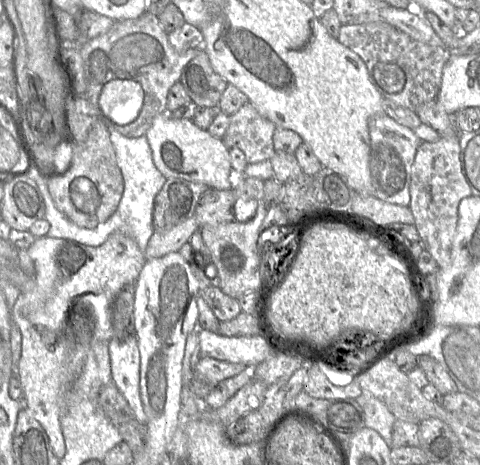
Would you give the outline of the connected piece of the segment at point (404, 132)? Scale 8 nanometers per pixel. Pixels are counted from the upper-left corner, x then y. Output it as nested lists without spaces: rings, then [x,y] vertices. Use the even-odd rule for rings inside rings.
[[[385,112],[369,121],[371,196],[390,204],[409,206],[412,166],[421,139]]]

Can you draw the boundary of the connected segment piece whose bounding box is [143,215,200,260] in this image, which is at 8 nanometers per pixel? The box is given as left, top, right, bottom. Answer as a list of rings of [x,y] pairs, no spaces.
[[[195,215],[166,231],[154,231],[144,251],[145,260],[178,252],[199,228]]]

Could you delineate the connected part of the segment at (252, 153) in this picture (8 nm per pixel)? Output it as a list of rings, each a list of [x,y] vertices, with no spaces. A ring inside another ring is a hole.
[[[248,102],[231,116],[223,141],[228,148],[241,149],[248,163],[258,163],[270,160],[276,152],[273,144],[276,128]]]

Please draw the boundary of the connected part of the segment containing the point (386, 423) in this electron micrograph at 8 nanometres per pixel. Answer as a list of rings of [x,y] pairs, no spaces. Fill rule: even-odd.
[[[362,391],[356,400],[364,412],[365,427],[378,432],[391,448],[392,430],[396,422],[395,416],[383,401],[373,396],[369,391]]]

